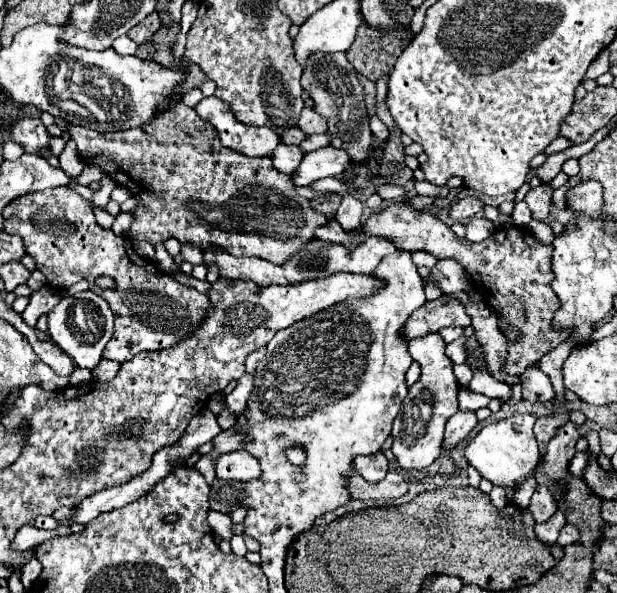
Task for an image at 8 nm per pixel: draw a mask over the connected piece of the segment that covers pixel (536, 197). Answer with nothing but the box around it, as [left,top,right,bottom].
[525,184,565,236]

